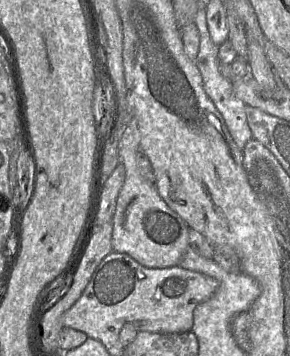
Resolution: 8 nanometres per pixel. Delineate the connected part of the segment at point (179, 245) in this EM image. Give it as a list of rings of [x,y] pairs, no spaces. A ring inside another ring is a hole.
[[[133,116],[118,145],[119,163],[125,167],[125,180],[117,198],[112,218],[112,249],[126,253],[148,268],[166,268],[179,264],[189,248],[189,226],[160,197],[154,183],[143,178],[138,170],[136,157],[140,149],[141,134]]]

